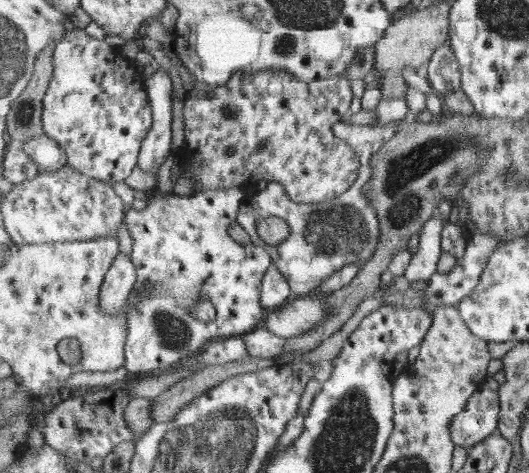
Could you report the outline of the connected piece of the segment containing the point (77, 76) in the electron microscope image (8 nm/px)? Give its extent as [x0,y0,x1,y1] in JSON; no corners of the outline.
[43,27,153,183]

